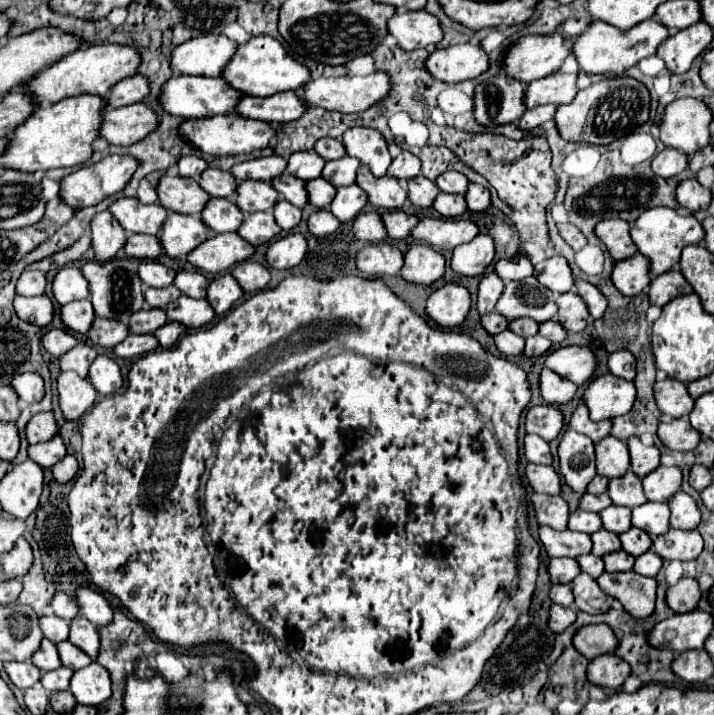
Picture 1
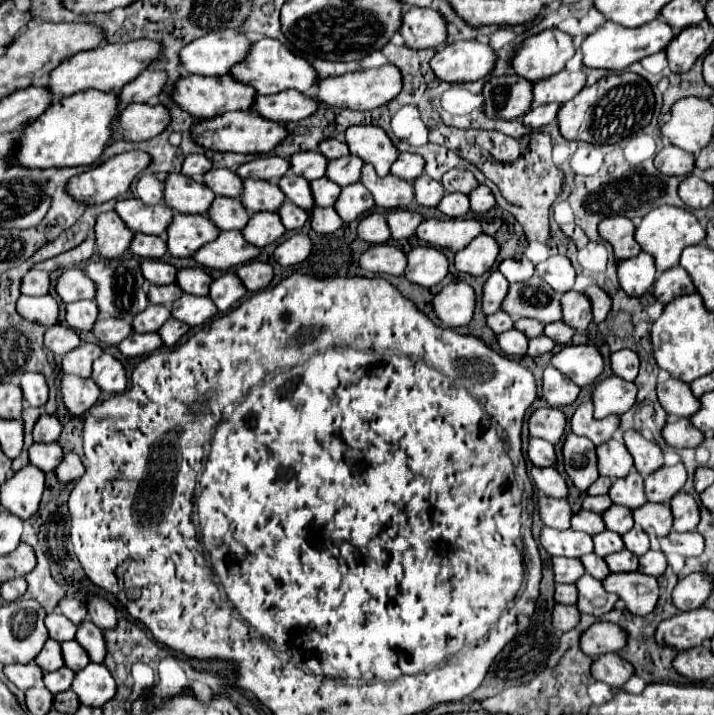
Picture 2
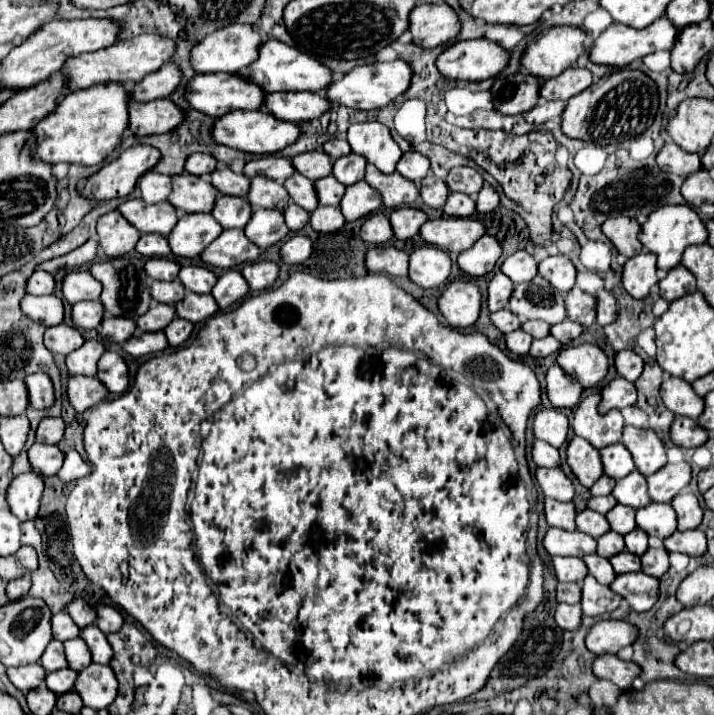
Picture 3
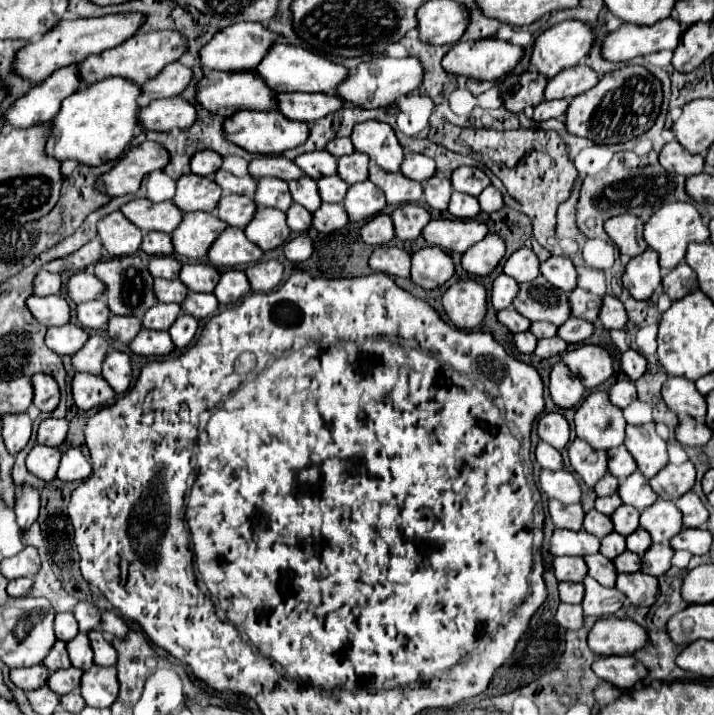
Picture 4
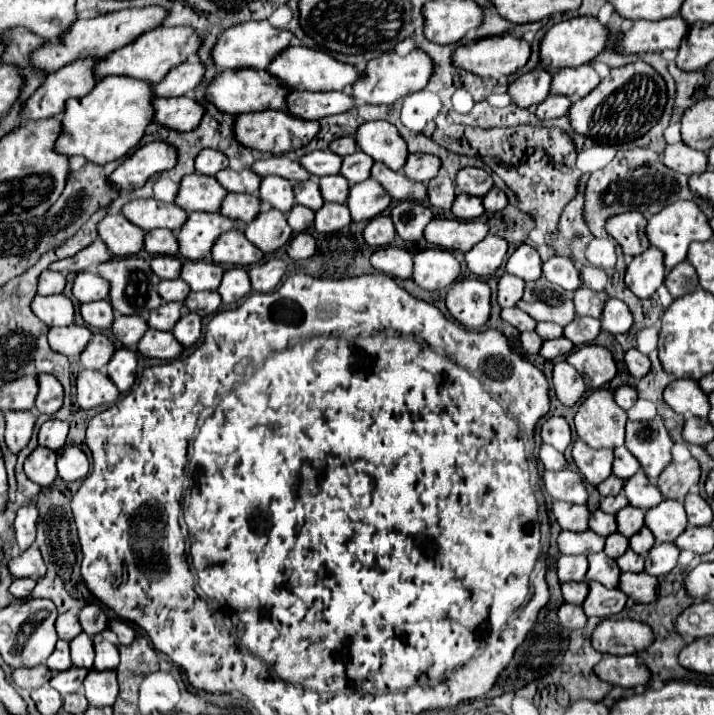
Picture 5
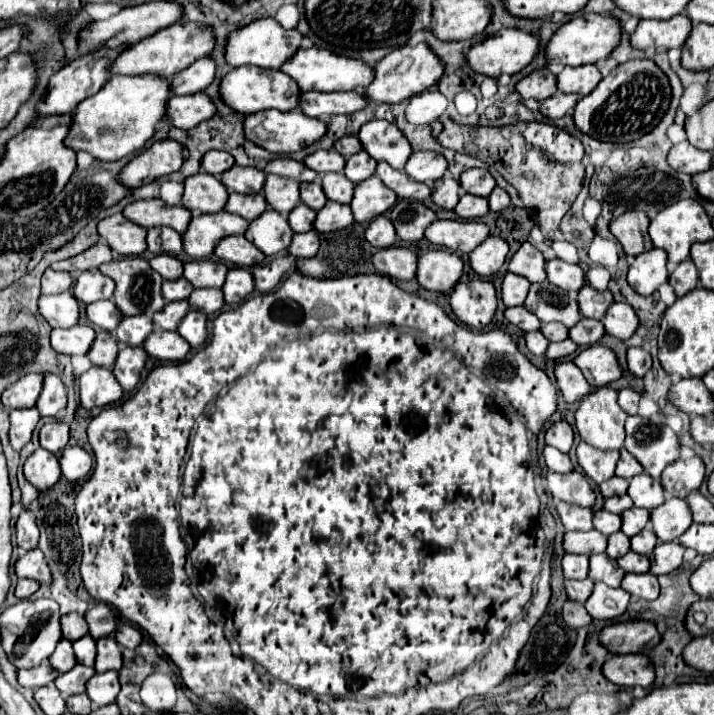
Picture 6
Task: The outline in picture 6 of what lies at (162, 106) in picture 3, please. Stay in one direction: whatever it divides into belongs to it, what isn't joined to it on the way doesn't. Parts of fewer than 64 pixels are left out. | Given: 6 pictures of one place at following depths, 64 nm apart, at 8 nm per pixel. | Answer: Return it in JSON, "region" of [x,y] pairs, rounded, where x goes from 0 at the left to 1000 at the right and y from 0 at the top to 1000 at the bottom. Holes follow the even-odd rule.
{"region":[[[277,129],[277,131],[263,131],[263,134],[241,134],[232,143],[232,165],[238,165],[238,173],[255,182],[266,182],[277,176],[283,168],[291,168],[300,162],[303,151],[297,140]]]}

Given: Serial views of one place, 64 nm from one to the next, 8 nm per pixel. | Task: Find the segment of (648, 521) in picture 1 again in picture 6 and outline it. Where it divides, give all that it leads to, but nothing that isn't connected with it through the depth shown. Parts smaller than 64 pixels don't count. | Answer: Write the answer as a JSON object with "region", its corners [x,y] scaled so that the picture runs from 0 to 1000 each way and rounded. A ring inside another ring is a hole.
{"region":[[[936,697],[927,708],[922,708],[910,716],[910,730],[913,730],[913,741],[922,752],[922,761],[927,761],[927,758],[950,755],[955,750],[955,744],[961,744],[961,738],[966,738],[969,722],[966,722],[961,699]]]}

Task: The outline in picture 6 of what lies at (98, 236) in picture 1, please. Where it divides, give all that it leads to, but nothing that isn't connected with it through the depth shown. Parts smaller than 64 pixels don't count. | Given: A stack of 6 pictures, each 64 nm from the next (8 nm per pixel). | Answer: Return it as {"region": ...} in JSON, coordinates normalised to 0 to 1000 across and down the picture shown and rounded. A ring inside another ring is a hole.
{"region":[[[157,299],[137,310],[137,327],[168,358],[196,358],[204,350],[204,322],[171,299]]]}

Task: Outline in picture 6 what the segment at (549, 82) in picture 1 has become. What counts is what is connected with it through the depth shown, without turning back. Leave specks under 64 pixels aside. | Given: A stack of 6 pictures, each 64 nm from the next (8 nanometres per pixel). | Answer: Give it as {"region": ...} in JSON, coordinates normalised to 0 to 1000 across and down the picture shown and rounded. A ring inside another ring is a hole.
{"region":[[[821,90],[810,95],[790,92],[790,98],[779,106],[779,120],[790,131],[810,131],[815,137],[826,131],[840,112],[843,106],[832,90]]]}

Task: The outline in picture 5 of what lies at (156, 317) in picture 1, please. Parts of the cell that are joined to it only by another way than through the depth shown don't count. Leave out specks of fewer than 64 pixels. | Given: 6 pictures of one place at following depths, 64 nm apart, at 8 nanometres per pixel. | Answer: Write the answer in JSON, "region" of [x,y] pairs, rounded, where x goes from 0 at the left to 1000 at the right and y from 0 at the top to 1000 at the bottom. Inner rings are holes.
{"region":[[[227,425],[207,442],[207,456],[216,462],[241,462],[246,448],[255,442],[255,425]]]}

